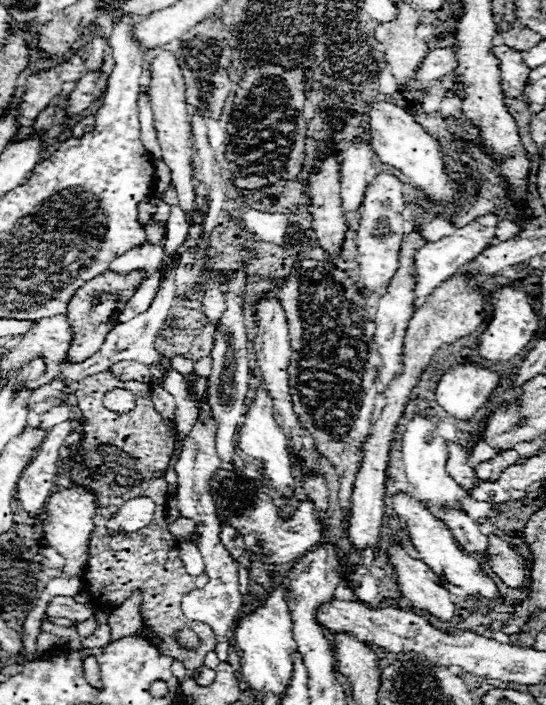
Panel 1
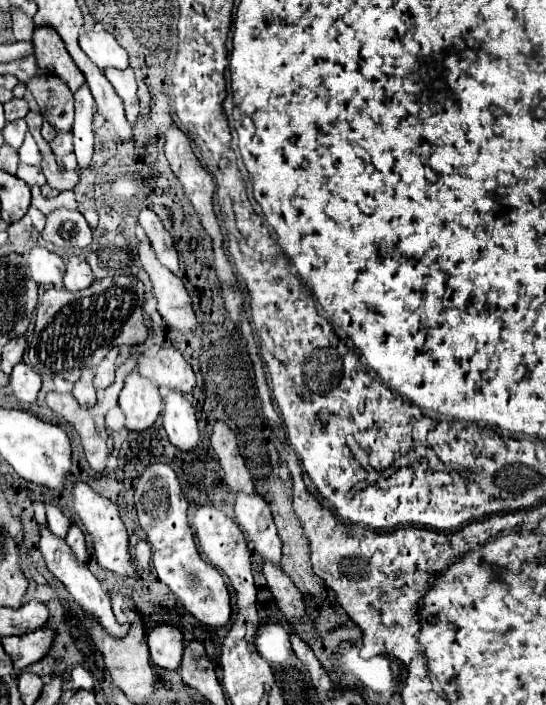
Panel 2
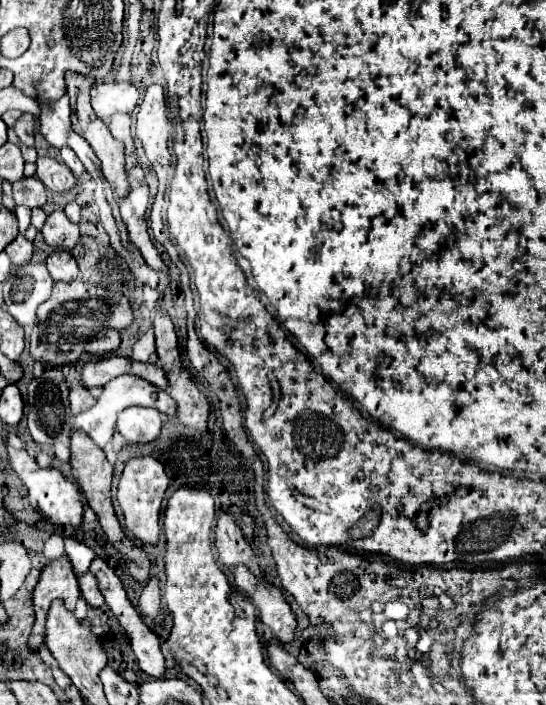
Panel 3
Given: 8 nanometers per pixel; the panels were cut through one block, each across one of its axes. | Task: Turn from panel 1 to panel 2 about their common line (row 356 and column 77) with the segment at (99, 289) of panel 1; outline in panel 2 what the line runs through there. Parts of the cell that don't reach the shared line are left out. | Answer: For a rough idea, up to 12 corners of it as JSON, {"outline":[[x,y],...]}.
{"outline":[[36,26],[32,44],[40,72],[56,74],[72,92],[84,84],[62,38]]}

